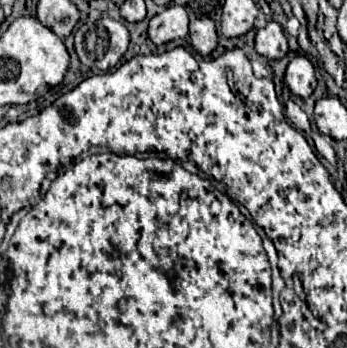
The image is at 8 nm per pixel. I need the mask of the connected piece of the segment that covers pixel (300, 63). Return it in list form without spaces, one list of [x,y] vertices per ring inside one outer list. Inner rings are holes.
[[[297,56],[289,62],[287,72],[285,72],[285,82],[289,90],[295,96],[307,98],[313,94],[317,88],[317,78],[315,78],[315,68],[307,56]]]

